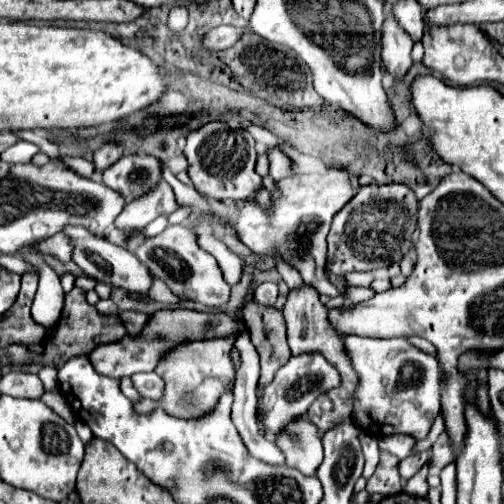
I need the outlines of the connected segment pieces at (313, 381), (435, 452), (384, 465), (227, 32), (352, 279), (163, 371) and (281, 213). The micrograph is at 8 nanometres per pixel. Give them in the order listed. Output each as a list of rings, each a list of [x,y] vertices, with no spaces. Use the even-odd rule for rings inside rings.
[[[293,356],[279,372],[275,372],[275,378],[269,386],[265,386],[261,402],[257,406],[257,418],[265,426],[267,436],[277,436],[285,430],[287,424],[301,418],[309,404],[329,388],[335,388],[339,384],[337,370],[325,362],[323,356]]]
[[[443,432],[431,450],[431,466],[445,468],[449,462],[453,462],[453,448],[447,432]]]
[[[381,452],[381,460],[379,466],[375,470],[375,474],[367,480],[367,492],[369,494],[381,494],[381,496],[389,496],[389,494],[397,494],[403,490],[403,482],[397,470],[399,460],[393,454]]]
[[[219,26],[219,28],[213,28],[203,44],[207,50],[223,50],[223,48],[229,48],[237,42],[237,36],[241,36],[241,30],[239,28],[233,28],[233,26]]]
[[[349,272],[345,274],[345,280],[349,286],[369,286],[373,282],[373,272]]]
[[[221,338],[211,340],[197,340],[197,342],[185,342],[177,344],[175,348],[167,350],[163,358],[159,360],[155,372],[165,380],[165,400],[161,404],[153,404],[153,400],[141,400],[135,404],[137,412],[151,412],[157,406],[163,406],[165,412],[171,416],[201,416],[201,412],[209,412],[213,404],[217,402],[217,396],[233,384],[233,364],[229,360],[231,342],[221,342]]]
[[[329,168],[325,174],[297,174],[297,176],[283,178],[277,182],[277,186],[279,186],[279,194],[277,194],[277,198],[273,198],[273,212],[271,214],[265,214],[265,210],[255,200],[239,204],[241,212],[239,212],[239,222],[235,224],[237,232],[239,232],[239,240],[257,254],[269,254],[269,256],[281,254],[281,256],[285,256],[301,272],[305,284],[313,286],[319,294],[327,294],[329,298],[335,298],[337,288],[323,274],[325,258],[327,258],[327,240],[325,238],[327,238],[333,216],[357,192],[355,186],[351,184],[351,174],[345,168]]]

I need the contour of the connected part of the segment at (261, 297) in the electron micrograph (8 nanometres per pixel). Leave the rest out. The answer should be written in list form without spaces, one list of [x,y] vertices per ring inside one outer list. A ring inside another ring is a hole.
[[[263,282],[254,291],[254,300],[259,306],[273,306],[279,296],[279,288],[275,282]]]

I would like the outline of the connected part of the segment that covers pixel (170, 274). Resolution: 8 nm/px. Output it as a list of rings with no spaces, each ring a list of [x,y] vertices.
[[[167,226],[159,236],[145,240],[135,250],[135,256],[149,268],[153,276],[161,278],[173,290],[173,294],[183,300],[201,302],[209,308],[219,308],[229,302],[231,286],[223,280],[217,260],[199,248],[197,236],[193,236],[193,230],[185,226]]]

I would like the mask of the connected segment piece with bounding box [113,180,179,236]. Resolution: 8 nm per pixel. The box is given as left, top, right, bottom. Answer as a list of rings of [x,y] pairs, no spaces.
[[[163,180],[157,184],[157,192],[149,192],[149,196],[141,196],[141,200],[127,202],[123,212],[113,222],[117,230],[125,232],[127,236],[143,230],[149,222],[153,222],[157,216],[171,214],[179,208],[175,202],[175,194],[171,186]]]

